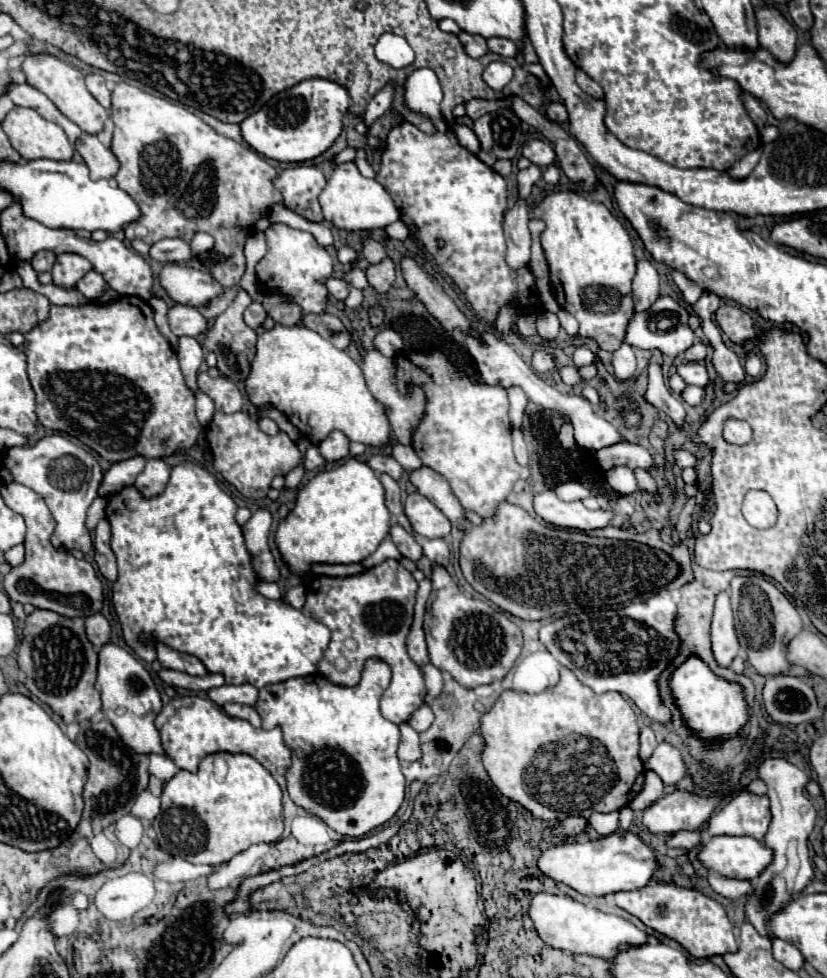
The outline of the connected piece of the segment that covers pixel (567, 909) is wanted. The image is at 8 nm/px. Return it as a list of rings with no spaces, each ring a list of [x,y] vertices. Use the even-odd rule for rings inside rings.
[[[538,892],[530,900],[528,916],[534,922],[534,928],[538,936],[552,948],[564,950],[568,954],[590,954],[590,956],[600,956],[604,960],[610,960],[614,952],[618,950],[618,944],[628,942],[628,944],[644,944],[648,934],[638,930],[632,922],[614,916],[614,914],[604,914],[596,908],[590,908],[586,904],[580,904],[572,900],[570,896],[554,896],[546,892]]]

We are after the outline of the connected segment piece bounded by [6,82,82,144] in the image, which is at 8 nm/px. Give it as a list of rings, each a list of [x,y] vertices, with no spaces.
[[[10,82],[10,84],[6,86],[6,96],[8,96],[16,106],[34,108],[42,118],[46,118],[46,120],[56,122],[58,126],[62,126],[64,132],[66,132],[66,136],[68,136],[68,140],[70,140],[72,144],[74,144],[74,140],[82,134],[82,130],[80,130],[74,122],[70,122],[70,120],[54,106],[54,102],[52,102],[46,94],[38,92],[36,88],[32,88],[32,86],[28,86],[28,84]]]

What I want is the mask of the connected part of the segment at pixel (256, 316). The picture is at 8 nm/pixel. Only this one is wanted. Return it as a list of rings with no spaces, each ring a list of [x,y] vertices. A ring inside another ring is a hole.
[[[252,302],[252,304],[248,306],[248,310],[244,312],[244,320],[246,320],[246,324],[248,324],[250,328],[258,328],[258,326],[264,322],[264,318],[266,318],[266,310],[262,308],[260,302]]]

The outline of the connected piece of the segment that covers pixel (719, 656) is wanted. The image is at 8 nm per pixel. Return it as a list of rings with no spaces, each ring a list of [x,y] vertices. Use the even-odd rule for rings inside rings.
[[[720,592],[714,604],[712,618],[712,652],[720,666],[728,666],[740,650],[740,642],[734,630],[734,614],[728,592]]]

